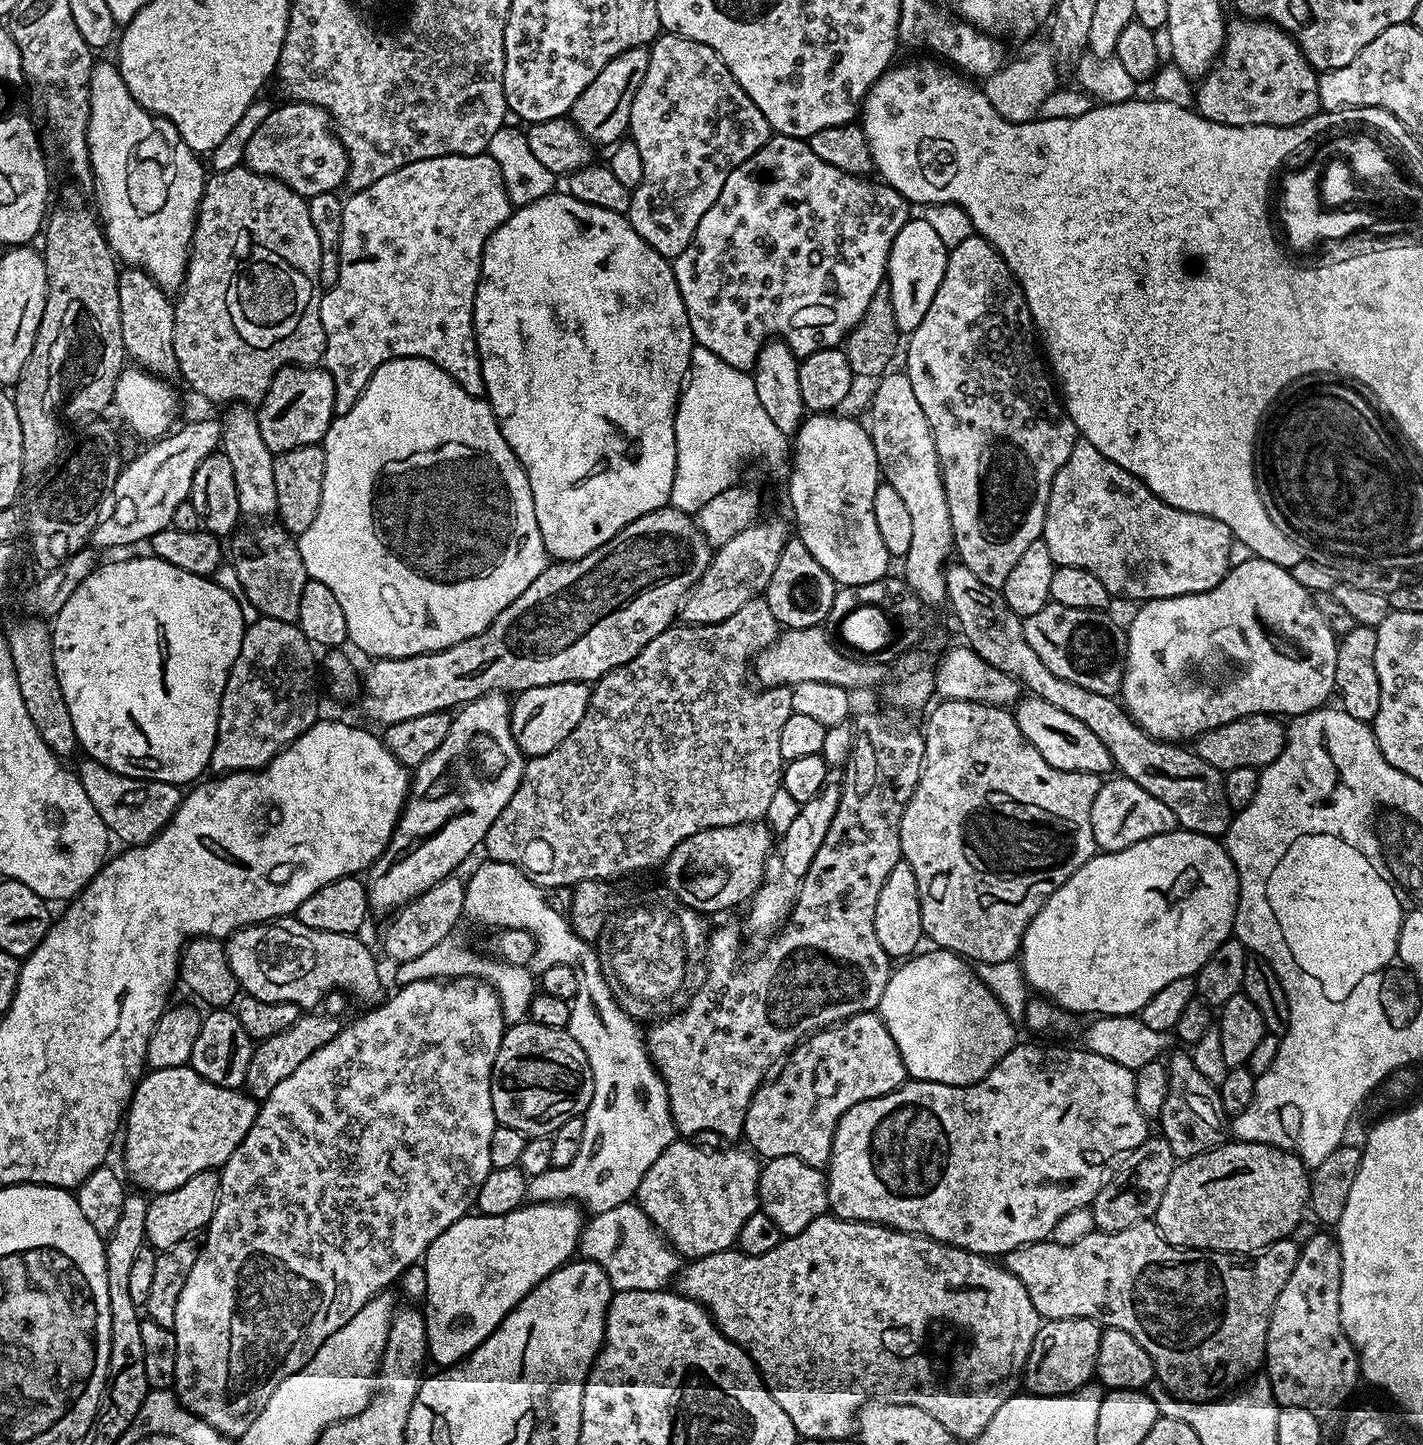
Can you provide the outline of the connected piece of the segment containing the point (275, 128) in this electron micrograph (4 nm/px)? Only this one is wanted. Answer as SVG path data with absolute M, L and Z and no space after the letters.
M284 102L252 133L244 144L243 163L263 176L273 176L288 184L299 196L309 197L336 192L345 183L348 152L336 137L332 117L327 110L313 104Z

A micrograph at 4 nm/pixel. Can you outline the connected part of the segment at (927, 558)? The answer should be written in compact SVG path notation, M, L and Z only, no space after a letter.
M889 370L875 381L876 393L872 396L872 413L866 419L866 427L883 479L898 490L914 526L910 529L914 533L910 537L910 550L902 557L902 579L925 605L943 605L948 594L944 570L954 552L946 490L930 422L926 422L926 414L922 414L922 406L914 398L907 371L899 371Z

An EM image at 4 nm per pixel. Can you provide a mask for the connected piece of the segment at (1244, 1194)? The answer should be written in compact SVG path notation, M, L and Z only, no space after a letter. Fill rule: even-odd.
M1228 1140L1214 1150L1177 1163L1166 1185L1166 1194L1162 1194L1154 1222L1166 1242L1179 1248L1205 1248L1207 1252L1248 1256L1294 1234L1292 1232L1299 1226L1304 1214L1307 1215L1310 1189L1311 1175L1300 1156L1266 1143Z

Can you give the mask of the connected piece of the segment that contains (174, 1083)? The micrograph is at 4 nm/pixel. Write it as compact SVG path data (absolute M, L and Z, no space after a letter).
M191 1066L151 1069L137 1083L126 1113L123 1171L128 1171L133 1182L140 1187L137 1189L145 1193L178 1190L178 1186L182 1186L182 1182L190 1182L194 1174L223 1168L230 1154L238 1150L242 1138L246 1138L250 1126L254 1126L257 1111L257 1101L247 1091L214 1086L214 1082L206 1082L206 1078L198 1075Z

